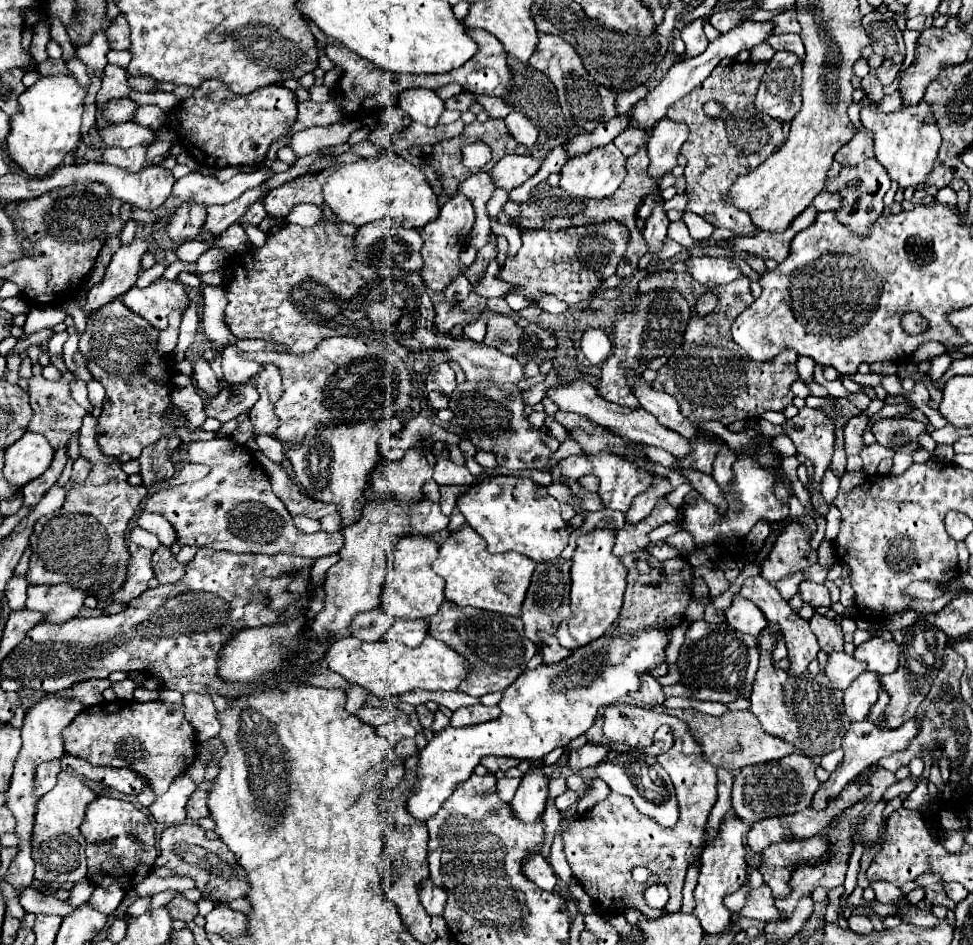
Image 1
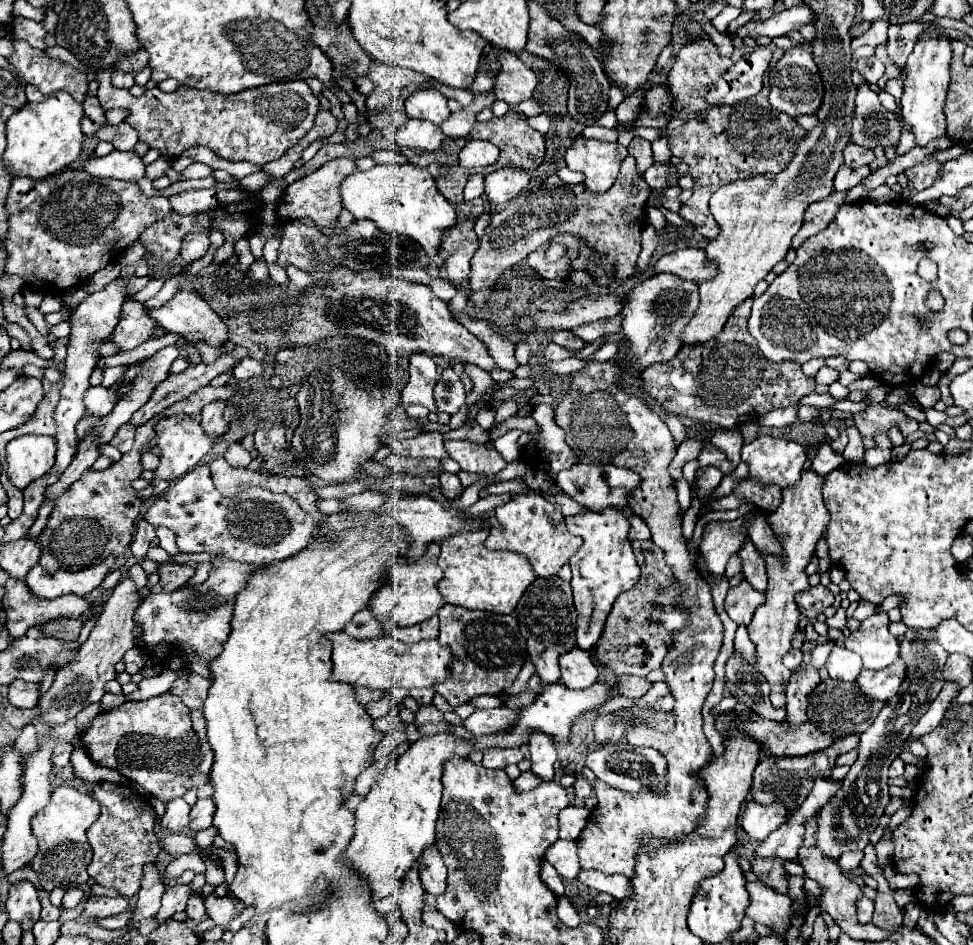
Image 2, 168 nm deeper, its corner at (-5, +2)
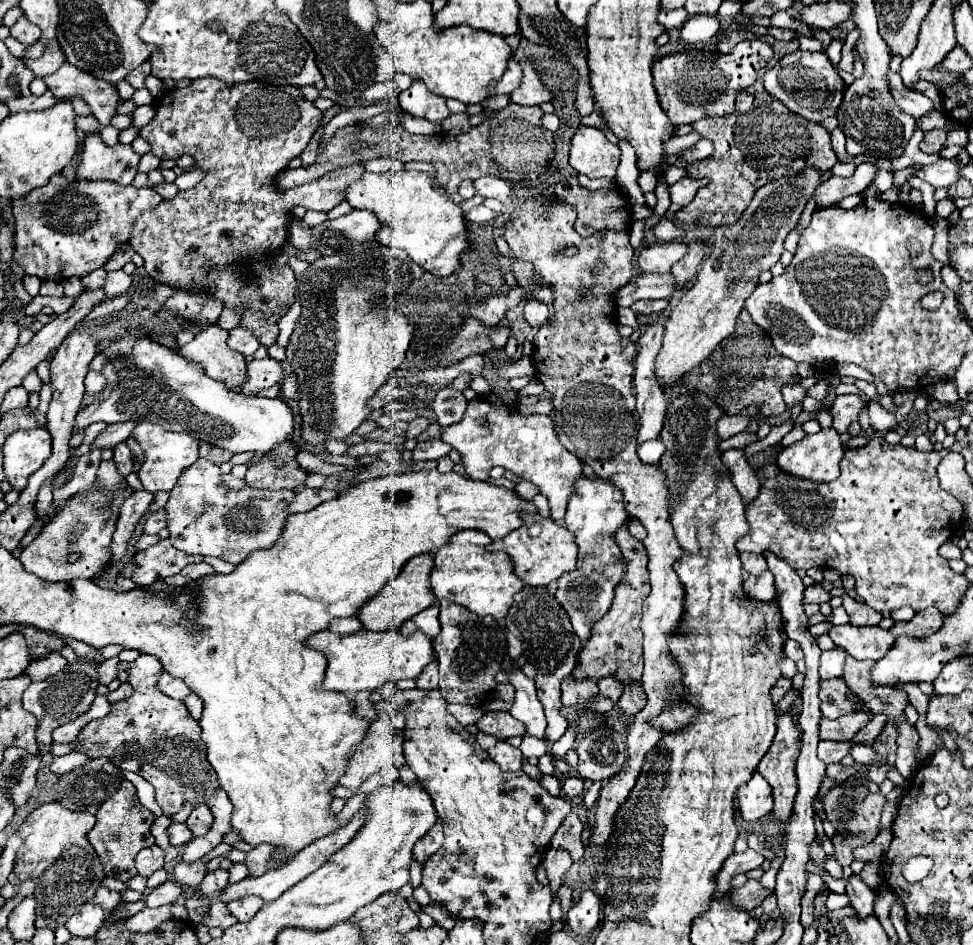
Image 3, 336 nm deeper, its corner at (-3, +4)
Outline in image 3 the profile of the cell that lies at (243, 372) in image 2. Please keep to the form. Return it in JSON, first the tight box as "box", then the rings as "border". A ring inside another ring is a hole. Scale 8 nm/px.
{"box":[243,357,283,395],"border":[[[265,357],[261,361],[253,359],[247,363],[247,381],[243,385],[245,395],[257,395],[259,391],[277,385],[283,379],[283,369],[279,361]]]}

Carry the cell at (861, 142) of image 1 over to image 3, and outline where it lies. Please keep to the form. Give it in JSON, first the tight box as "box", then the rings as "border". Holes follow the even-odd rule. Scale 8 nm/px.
{"box":[831,129,855,163],"border":[[[835,129],[835,131],[831,133],[831,147],[833,147],[833,151],[837,153],[839,161],[849,163],[849,161],[853,161],[853,159],[855,159],[853,155],[849,155],[849,153],[845,151],[845,135],[843,135],[839,129]]]}

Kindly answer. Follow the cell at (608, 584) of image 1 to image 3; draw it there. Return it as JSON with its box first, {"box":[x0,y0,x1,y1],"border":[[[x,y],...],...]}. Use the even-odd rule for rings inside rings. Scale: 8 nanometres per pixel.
{"box":[555,477,629,641],"border":[[[599,477],[577,479],[577,493],[569,499],[565,525],[577,535],[579,561],[575,571],[559,577],[555,597],[571,617],[573,631],[581,641],[589,639],[591,627],[609,611],[615,585],[621,583],[621,575],[625,575],[625,557],[615,543],[615,533],[627,521],[627,517],[629,513],[623,507],[623,495],[617,491],[617,487]]]}

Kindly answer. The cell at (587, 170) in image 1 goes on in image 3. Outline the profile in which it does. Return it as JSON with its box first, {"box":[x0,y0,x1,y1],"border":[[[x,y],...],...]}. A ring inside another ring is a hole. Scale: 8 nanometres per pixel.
{"box":[569,125,621,179],"border":[[[579,125],[571,139],[569,165],[589,179],[615,179],[621,149],[607,141],[601,129]]]}

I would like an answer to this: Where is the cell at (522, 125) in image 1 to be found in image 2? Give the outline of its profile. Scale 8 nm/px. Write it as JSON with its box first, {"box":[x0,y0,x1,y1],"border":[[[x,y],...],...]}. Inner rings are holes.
{"box":[529,115,551,133],"border":[[[537,115],[537,117],[529,117],[529,125],[533,127],[533,129],[537,129],[539,133],[547,133],[549,131],[549,123],[551,123],[551,119],[549,119],[549,115]]]}

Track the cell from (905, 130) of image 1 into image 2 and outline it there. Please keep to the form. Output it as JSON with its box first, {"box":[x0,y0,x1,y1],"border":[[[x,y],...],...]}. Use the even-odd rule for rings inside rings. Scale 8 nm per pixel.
{"box":[903,31,951,145],"border":[[[925,31],[917,41],[913,53],[907,57],[905,81],[903,81],[903,121],[913,127],[917,145],[927,145],[931,139],[945,135],[945,113],[943,101],[949,89],[949,61],[951,61],[951,39],[941,31]]]}

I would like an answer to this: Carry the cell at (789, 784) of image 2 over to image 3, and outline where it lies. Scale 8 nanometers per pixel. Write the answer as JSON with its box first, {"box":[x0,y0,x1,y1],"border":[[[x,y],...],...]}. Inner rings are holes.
{"box":[851,715,887,743],"border":[[[873,715],[871,717],[871,721],[857,733],[857,737],[853,737],[851,741],[859,741],[859,743],[865,743],[865,741],[873,741],[881,731],[883,731],[883,727],[885,727],[885,721],[887,721],[887,717],[885,715]]]}

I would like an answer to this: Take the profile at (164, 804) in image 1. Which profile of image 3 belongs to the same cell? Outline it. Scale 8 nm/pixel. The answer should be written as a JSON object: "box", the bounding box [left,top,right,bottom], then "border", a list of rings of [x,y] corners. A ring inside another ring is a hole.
{"box":[167,821,191,845],"border":[[[171,821],[169,829],[167,829],[167,835],[169,835],[169,841],[171,845],[185,845],[187,841],[191,841],[191,831],[187,829],[187,825],[181,821]]]}

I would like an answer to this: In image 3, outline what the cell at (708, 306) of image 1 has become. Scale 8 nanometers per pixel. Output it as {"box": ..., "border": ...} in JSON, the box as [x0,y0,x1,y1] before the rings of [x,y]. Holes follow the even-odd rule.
{"box":[655,167,823,387],"border":[[[805,167],[805,171],[795,175],[775,179],[773,183],[757,189],[749,207],[735,225],[721,225],[715,229],[709,253],[697,273],[697,281],[683,293],[665,323],[663,347],[655,365],[655,375],[661,387],[677,383],[687,371],[705,361],[719,341],[735,331],[735,321],[747,295],[757,287],[761,271],[771,269],[779,261],[787,233],[797,225],[805,203],[821,183],[823,171],[817,171],[815,167]]]}

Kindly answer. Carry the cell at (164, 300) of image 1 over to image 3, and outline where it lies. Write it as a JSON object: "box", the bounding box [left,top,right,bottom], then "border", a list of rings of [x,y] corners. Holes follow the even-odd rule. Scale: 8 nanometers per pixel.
{"box":[179,325,245,385],"border":[[[209,325],[195,333],[191,343],[179,351],[191,363],[203,365],[205,375],[229,385],[245,383],[245,359],[227,345],[227,331],[219,325]]]}

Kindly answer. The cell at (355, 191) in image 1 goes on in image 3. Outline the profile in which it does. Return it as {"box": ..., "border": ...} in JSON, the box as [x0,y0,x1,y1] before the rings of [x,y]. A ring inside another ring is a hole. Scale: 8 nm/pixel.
{"box":[347,171,467,277],"border":[[[365,171],[361,179],[349,185],[347,203],[353,209],[369,209],[379,219],[377,241],[399,247],[421,267],[437,277],[451,275],[459,267],[459,255],[467,247],[465,217],[447,191],[437,187],[425,171]]]}

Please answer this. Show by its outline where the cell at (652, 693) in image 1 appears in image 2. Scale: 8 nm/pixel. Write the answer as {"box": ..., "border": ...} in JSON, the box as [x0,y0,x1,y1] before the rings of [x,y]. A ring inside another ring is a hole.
{"box":[617,675,651,697],"border":[[[623,675],[617,683],[617,689],[623,697],[643,697],[649,689],[651,683],[645,677],[635,677],[635,675]]]}

